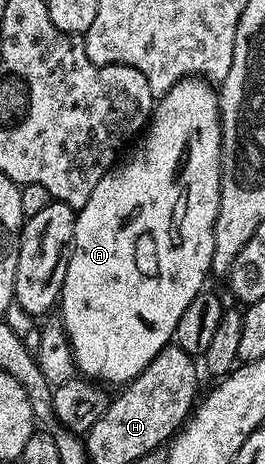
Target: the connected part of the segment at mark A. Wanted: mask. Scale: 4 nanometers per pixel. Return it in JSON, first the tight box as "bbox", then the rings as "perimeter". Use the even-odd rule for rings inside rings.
{"bbox":[58,77,222,384],"perimeter":[[[199,77],[184,78],[170,92],[166,92],[155,103],[154,117],[143,131],[144,143],[140,146],[140,158],[132,158],[129,162],[117,164],[108,171],[102,180],[90,192],[90,200],[79,210],[76,216],[76,227],[72,237],[72,255],[68,257],[66,280],[62,284],[58,315],[64,325],[70,345],[75,351],[75,369],[83,377],[95,380],[100,384],[120,382],[127,384],[141,374],[162,352],[165,346],[173,341],[178,320],[182,320],[182,312],[205,289],[207,278],[210,278],[212,257],[214,256],[214,224],[218,220],[218,204],[220,203],[220,157],[222,156],[222,128],[220,127],[220,96],[213,83]]]}

